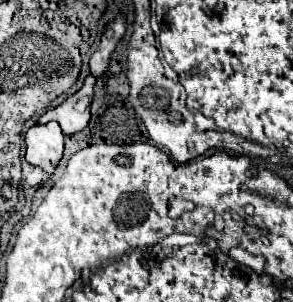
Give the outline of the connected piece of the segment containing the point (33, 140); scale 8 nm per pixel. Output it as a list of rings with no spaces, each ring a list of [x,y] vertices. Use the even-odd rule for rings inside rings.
[[[51,121],[47,125],[31,127],[25,135],[25,145],[27,145],[25,159],[31,165],[41,167],[45,173],[53,175],[59,159],[63,157],[61,127],[55,121]]]

